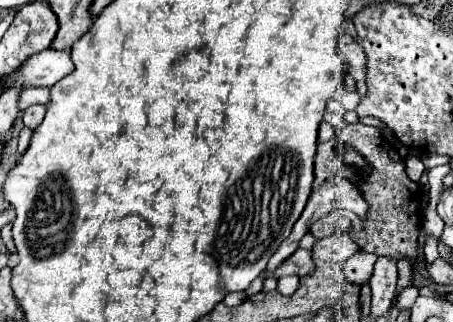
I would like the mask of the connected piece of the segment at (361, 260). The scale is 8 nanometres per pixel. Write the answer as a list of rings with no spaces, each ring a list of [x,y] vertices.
[[[359,252],[355,256],[351,256],[345,266],[343,266],[343,274],[345,274],[345,280],[353,282],[353,284],[363,284],[371,278],[373,274],[373,264],[375,264],[377,256],[375,254],[367,254],[367,252]]]

